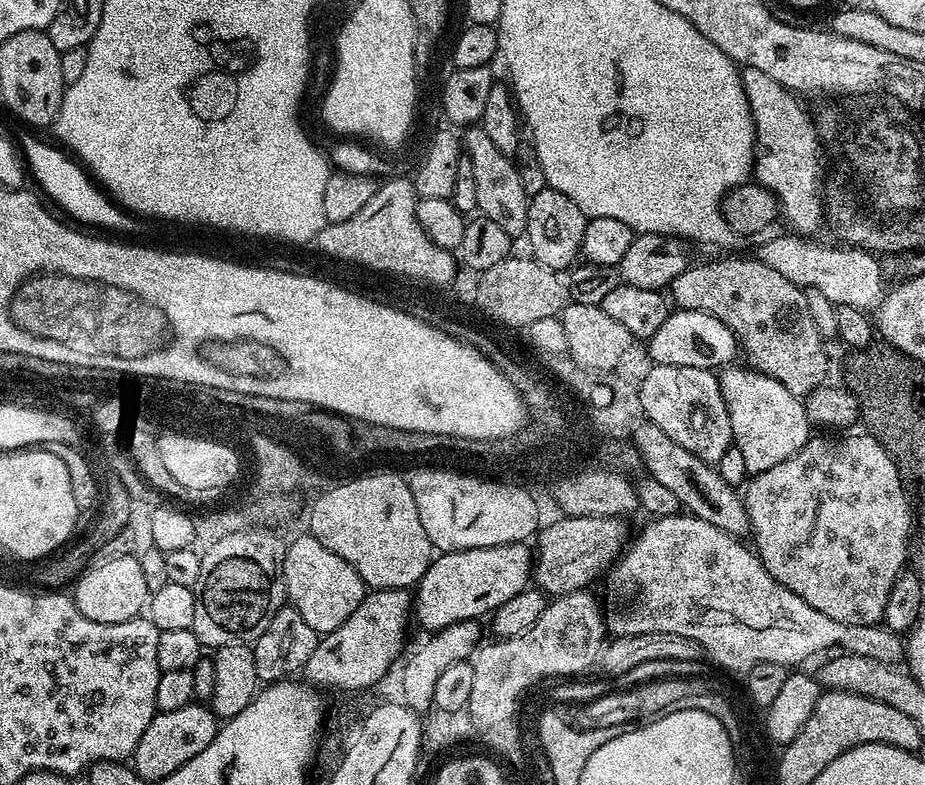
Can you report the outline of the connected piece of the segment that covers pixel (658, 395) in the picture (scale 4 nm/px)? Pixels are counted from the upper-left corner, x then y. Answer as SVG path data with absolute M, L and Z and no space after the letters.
M673 364L651 365L638 391L643 415L654 422L670 440L694 454L699 460L717 465L726 450L732 446L731 426L724 419L725 408L714 389L709 371L698 367L680 367Z

